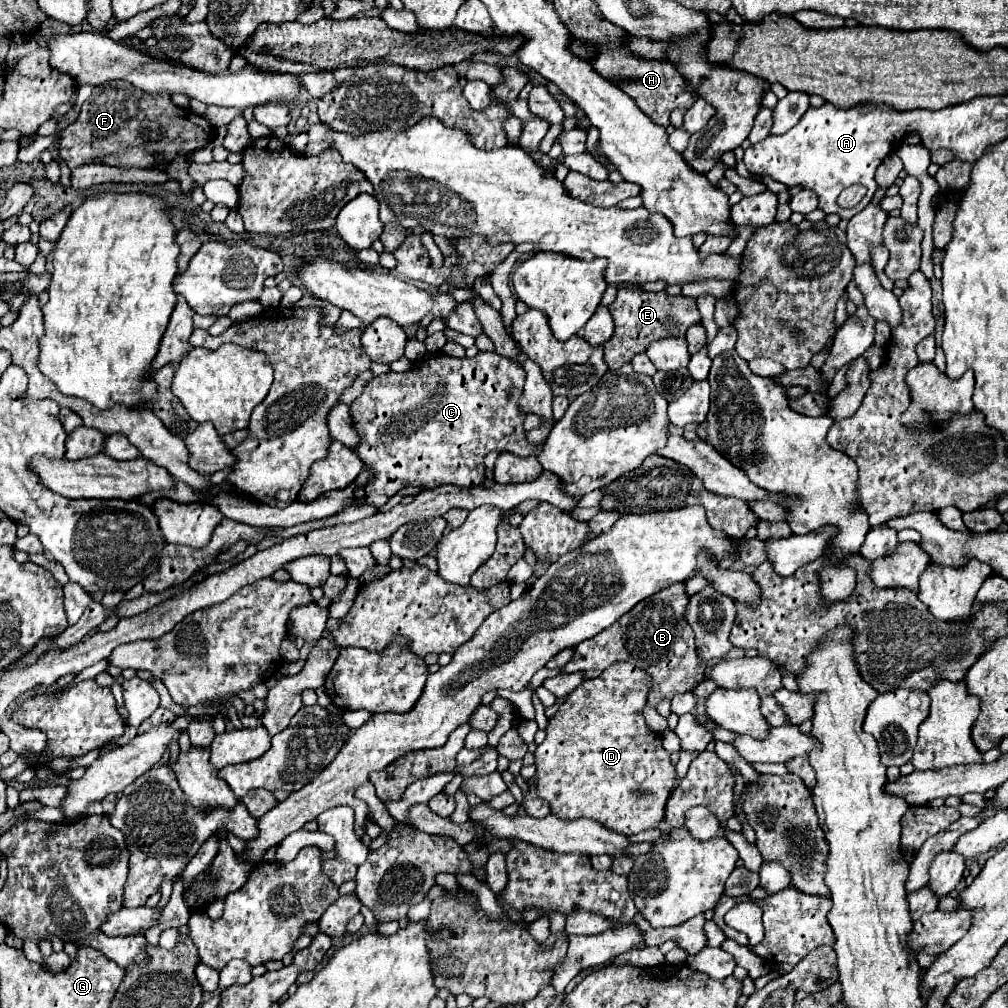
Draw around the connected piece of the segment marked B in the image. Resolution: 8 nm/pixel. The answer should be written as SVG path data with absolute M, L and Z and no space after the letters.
M685 582L663 588L659 594L653 594L651 598L635 604L623 618L619 618L601 634L581 642L575 648L575 656L571 658L571 662L563 666L563 672L583 670L587 678L595 678L613 662L627 660L653 676L649 692L649 706L653 708L663 700L671 700L679 692L693 690L703 680L705 664L697 658L693 630L683 618L687 602L689 594L685 592Z

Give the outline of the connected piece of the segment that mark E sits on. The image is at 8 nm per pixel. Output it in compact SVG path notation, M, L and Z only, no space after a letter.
M631 286L617 290L617 298L609 306L609 312L615 320L615 334L607 344L603 344L609 370L629 364L633 356L645 352L651 342L659 338L685 338L687 326L695 326L695 322L701 324L701 314L695 298L683 294L669 296L665 292L641 292L633 290Z

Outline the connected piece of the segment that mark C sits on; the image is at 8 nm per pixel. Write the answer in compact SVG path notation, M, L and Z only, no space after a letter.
M439 352L429 362L419 362L403 374L389 372L367 382L363 394L351 404L353 422L361 434L359 458L375 472L365 486L367 502L375 508L381 508L391 496L407 486L421 490L433 490L445 484L467 490L481 486L485 480L483 458L493 450L507 450L515 456L537 456L539 450L543 450L543 442L539 446L527 446L527 432L523 428L527 414L519 410L523 384L525 374L519 362L511 362L495 352L479 352L475 358L463 360Z

